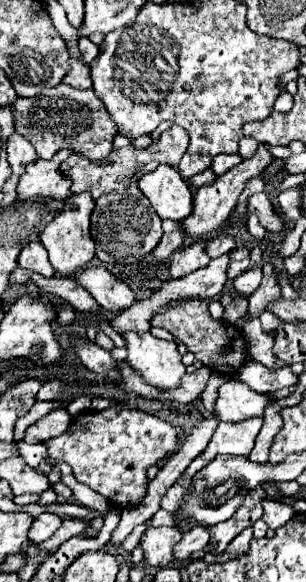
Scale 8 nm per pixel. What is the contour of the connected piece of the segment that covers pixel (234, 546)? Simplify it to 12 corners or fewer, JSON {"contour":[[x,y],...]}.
{"contour":[[245,528],[223,554],[207,554],[205,562],[227,562],[249,550],[253,530]]}

